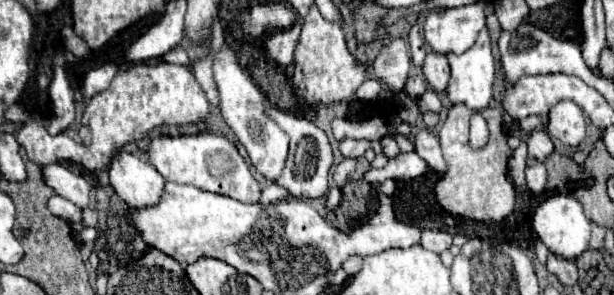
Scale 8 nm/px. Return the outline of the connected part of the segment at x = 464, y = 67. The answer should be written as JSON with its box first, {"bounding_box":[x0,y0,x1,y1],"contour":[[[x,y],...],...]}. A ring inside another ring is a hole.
{"bounding_box":[446,29,494,111],"contour":[[[484,29],[478,35],[478,41],[464,51],[462,55],[448,55],[448,63],[452,67],[452,77],[450,77],[450,85],[446,89],[448,93],[448,101],[454,103],[464,103],[466,107],[470,107],[472,111],[480,111],[484,107],[490,105],[492,95],[494,95],[494,55],[492,55],[492,45],[490,45],[490,37],[488,31]]]}

